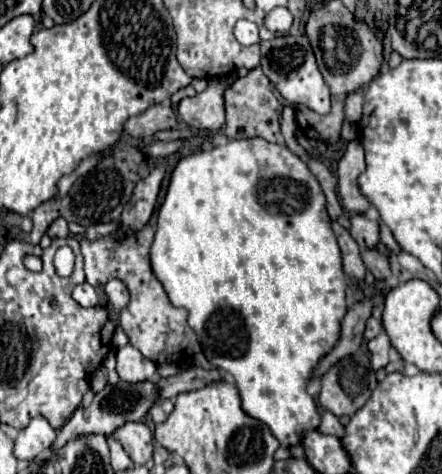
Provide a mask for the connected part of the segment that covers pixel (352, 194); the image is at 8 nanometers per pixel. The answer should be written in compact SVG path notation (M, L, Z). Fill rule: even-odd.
M350 141L346 145L344 157L338 163L338 197L350 215L356 215L356 213L362 215L370 207L368 199L360 193L360 187L358 187L358 175L364 169L366 169L364 149L358 141Z

